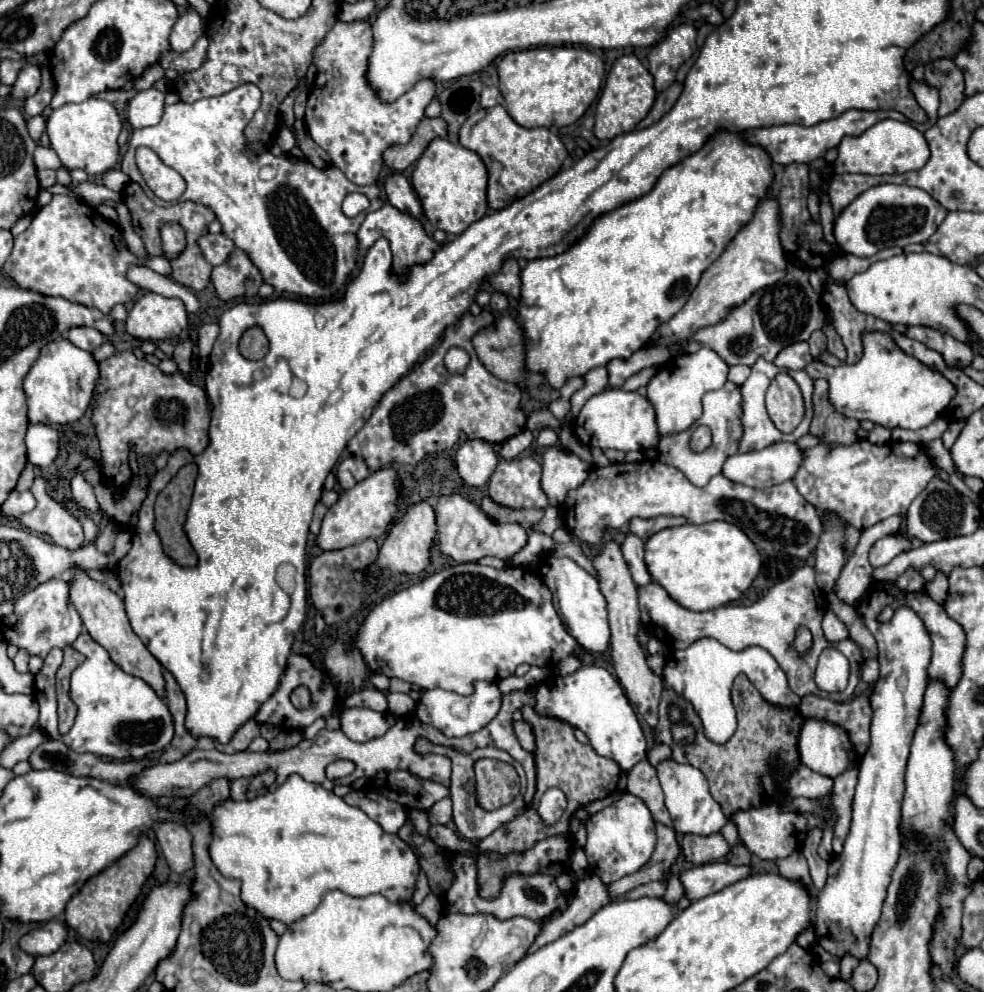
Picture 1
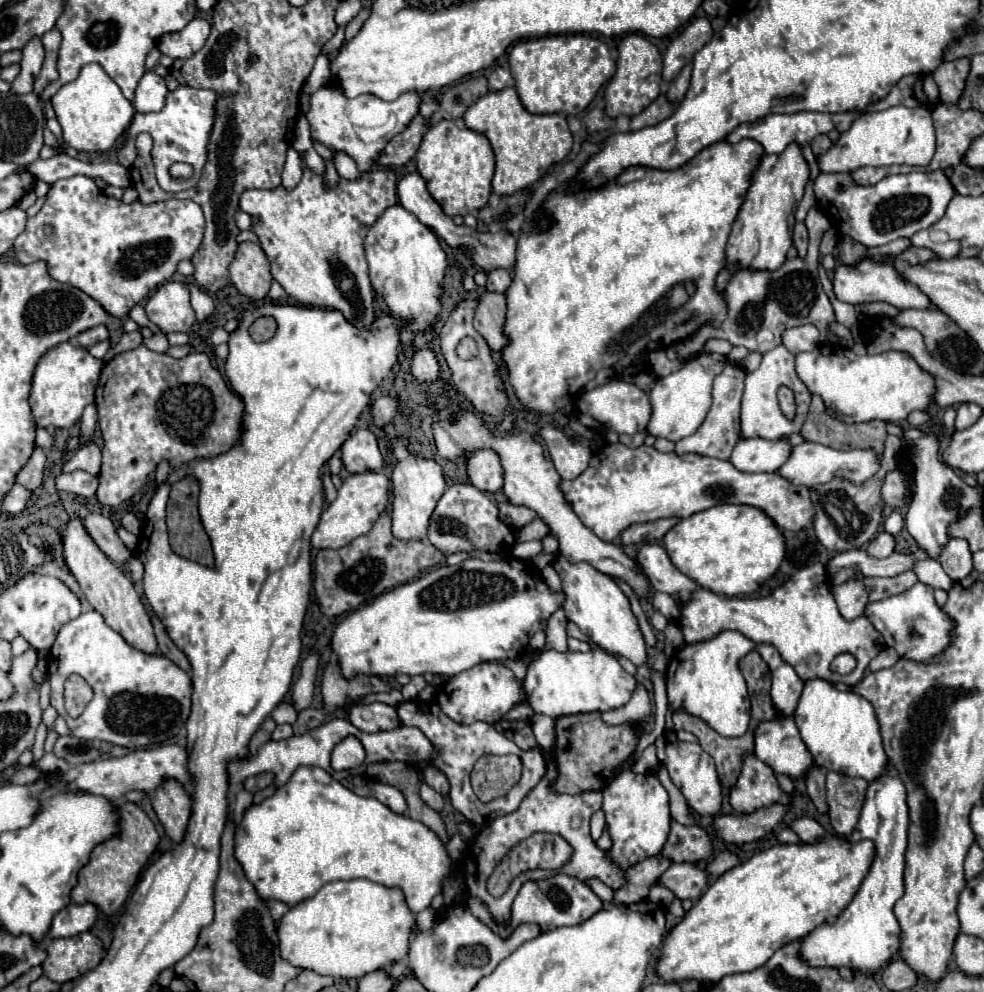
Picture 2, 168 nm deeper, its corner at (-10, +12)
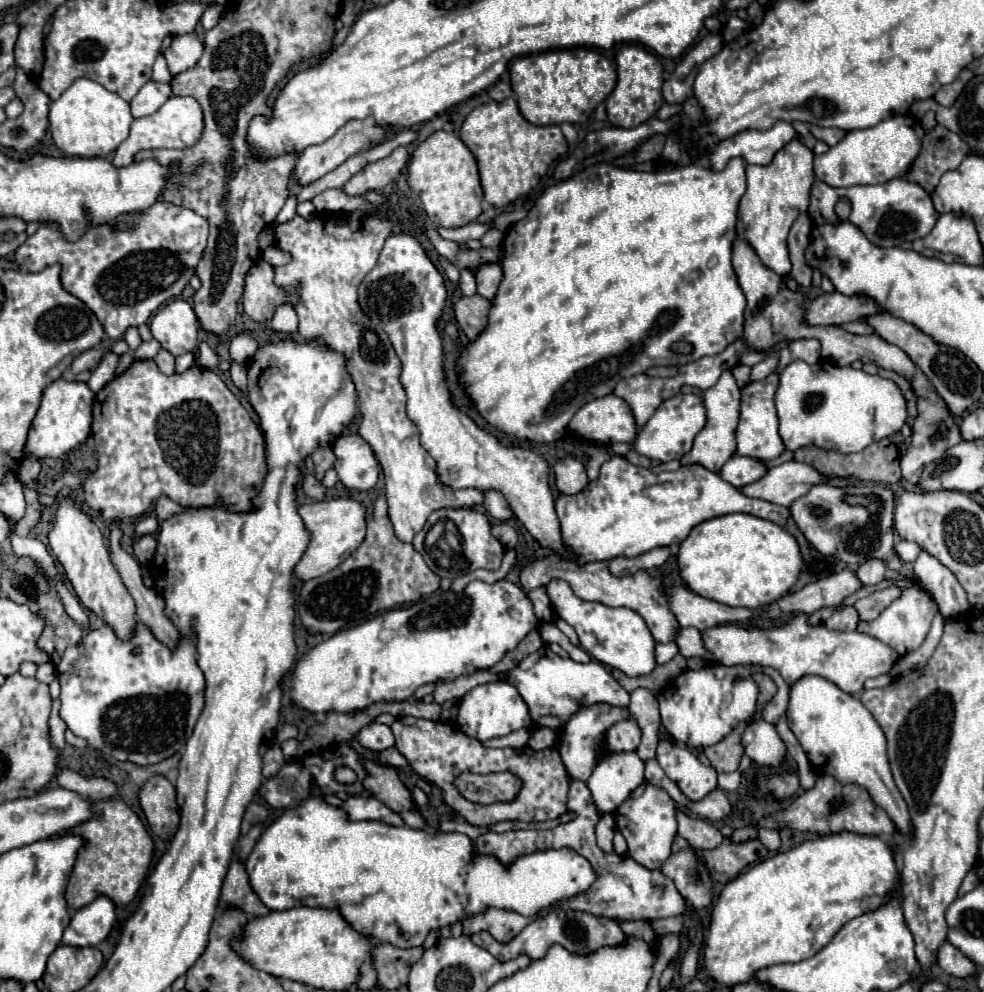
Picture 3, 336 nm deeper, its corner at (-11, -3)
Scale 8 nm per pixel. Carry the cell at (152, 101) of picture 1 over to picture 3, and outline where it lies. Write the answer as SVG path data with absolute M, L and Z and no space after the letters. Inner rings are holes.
M149 81L133 97L133 101L131 101L131 113L133 113L133 117L153 115L169 97L171 97L171 85L169 83Z

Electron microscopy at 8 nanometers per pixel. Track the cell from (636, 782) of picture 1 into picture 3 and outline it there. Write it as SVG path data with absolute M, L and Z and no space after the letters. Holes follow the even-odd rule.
M677 809L677 833L689 841L693 849L715 849L723 843L723 835L711 823L703 819L693 819Z

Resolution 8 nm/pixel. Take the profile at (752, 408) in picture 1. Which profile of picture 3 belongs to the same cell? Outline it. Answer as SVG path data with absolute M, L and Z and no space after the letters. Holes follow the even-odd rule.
M773 371L763 381L749 383L741 393L741 417L737 425L737 455L747 455L759 461L775 459L783 453L783 439L779 439L779 419L775 411L775 391L779 387L779 371Z

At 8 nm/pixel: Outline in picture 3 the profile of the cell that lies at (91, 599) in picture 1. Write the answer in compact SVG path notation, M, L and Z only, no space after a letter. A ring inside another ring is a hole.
M65 499L57 505L57 517L49 533L49 547L57 561L63 565L65 575L71 581L81 605L103 619L115 631L115 635L119 635L119 639L131 639L131 631L135 631L137 623L135 601L131 599L109 559L109 551L99 527L87 519L73 501Z

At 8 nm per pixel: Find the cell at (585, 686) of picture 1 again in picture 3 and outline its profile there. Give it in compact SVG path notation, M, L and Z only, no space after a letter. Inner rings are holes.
M545 645L537 653L527 655L513 671L507 671L505 681L517 687L519 695L529 707L533 723L539 727L551 727L551 715L557 723L555 727L563 727L563 723L567 723L567 715L571 715L571 711L579 711L583 703L607 703L613 707L629 707L629 693L613 679L605 665L601 665L599 661L577 663L573 659L561 659Z

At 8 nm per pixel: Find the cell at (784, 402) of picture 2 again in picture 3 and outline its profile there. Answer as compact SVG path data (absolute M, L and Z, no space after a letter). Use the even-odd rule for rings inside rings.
M793 361L787 365L781 371L775 405L779 435L791 451L805 445L837 445L841 453L861 451L873 441L899 433L907 421L907 403L895 381L867 375L853 367L839 367L829 361L817 365Z

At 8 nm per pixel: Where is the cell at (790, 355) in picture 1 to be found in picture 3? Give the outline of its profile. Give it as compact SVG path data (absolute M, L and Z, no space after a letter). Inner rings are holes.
M817 339L791 341L787 347L779 351L779 367L787 367L787 363L793 363L797 359L805 363L817 363L819 355L821 355L821 343Z

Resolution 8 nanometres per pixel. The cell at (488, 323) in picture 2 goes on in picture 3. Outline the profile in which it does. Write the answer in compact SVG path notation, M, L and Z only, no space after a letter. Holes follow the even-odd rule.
M473 295L473 297L463 297L457 305L455 305L455 319L459 323L459 327L463 329L463 333L475 341L487 327L487 315L491 309L491 301L487 301L481 295Z

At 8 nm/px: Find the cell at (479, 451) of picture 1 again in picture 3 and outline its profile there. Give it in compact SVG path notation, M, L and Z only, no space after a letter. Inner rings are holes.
M483 491L485 499L483 499L483 507L485 511L493 517L493 519L499 519L499 521L507 521L509 517L513 517L513 511L509 507L509 503L505 501L503 493L501 491Z

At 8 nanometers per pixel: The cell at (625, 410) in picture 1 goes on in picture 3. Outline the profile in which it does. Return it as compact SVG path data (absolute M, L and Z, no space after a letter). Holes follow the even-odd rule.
M605 395L583 405L573 415L569 429L585 439L605 445L633 445L637 439L637 427L635 417L631 415L631 407L627 407L627 403L617 395Z

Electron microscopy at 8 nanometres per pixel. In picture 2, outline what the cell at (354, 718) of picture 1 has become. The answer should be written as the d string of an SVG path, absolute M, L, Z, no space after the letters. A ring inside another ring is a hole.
M356 704L350 708L350 722L362 732L380 732L394 730L400 726L396 708L388 704Z

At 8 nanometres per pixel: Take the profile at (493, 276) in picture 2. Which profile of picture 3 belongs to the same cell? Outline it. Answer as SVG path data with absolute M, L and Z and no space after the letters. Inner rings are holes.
M497 263L483 265L481 269L477 269L475 279L477 279L477 293L479 293L479 295L483 295L485 299L493 301L493 299L495 299L495 295L497 295L499 283L501 283L501 279L503 279L501 265L497 265Z

